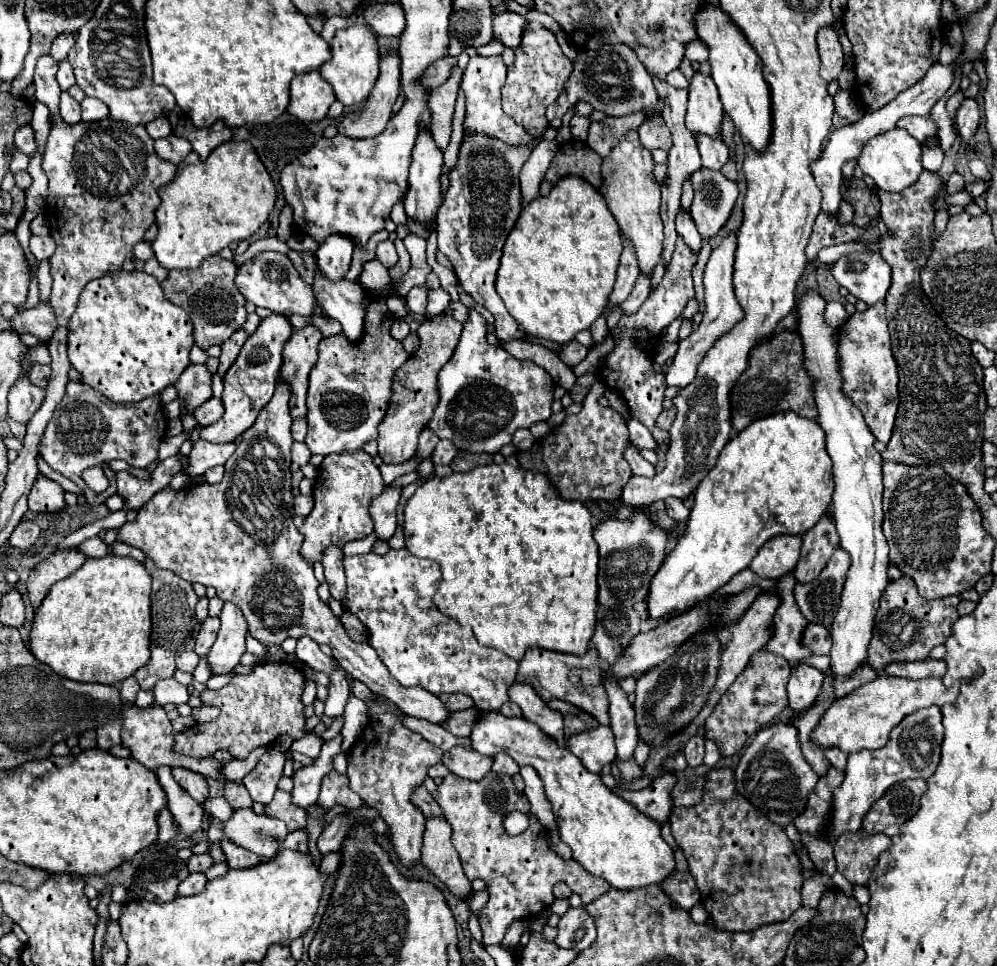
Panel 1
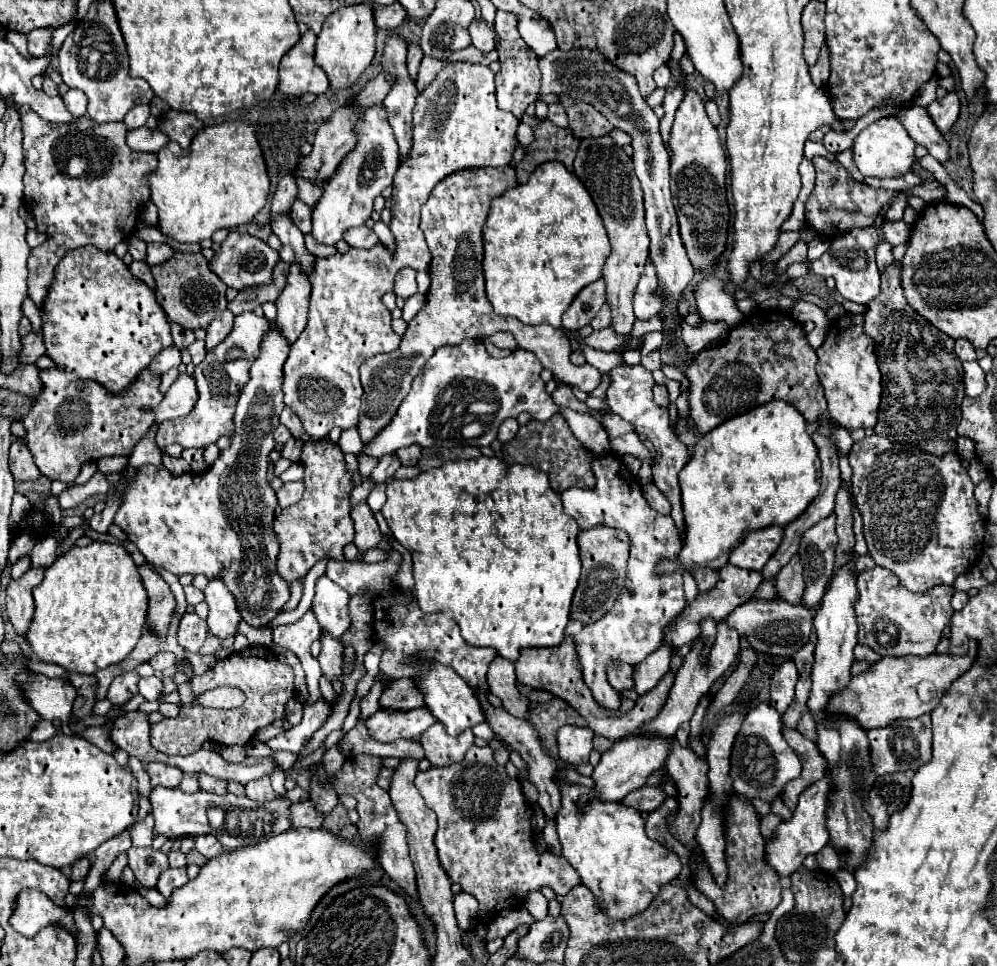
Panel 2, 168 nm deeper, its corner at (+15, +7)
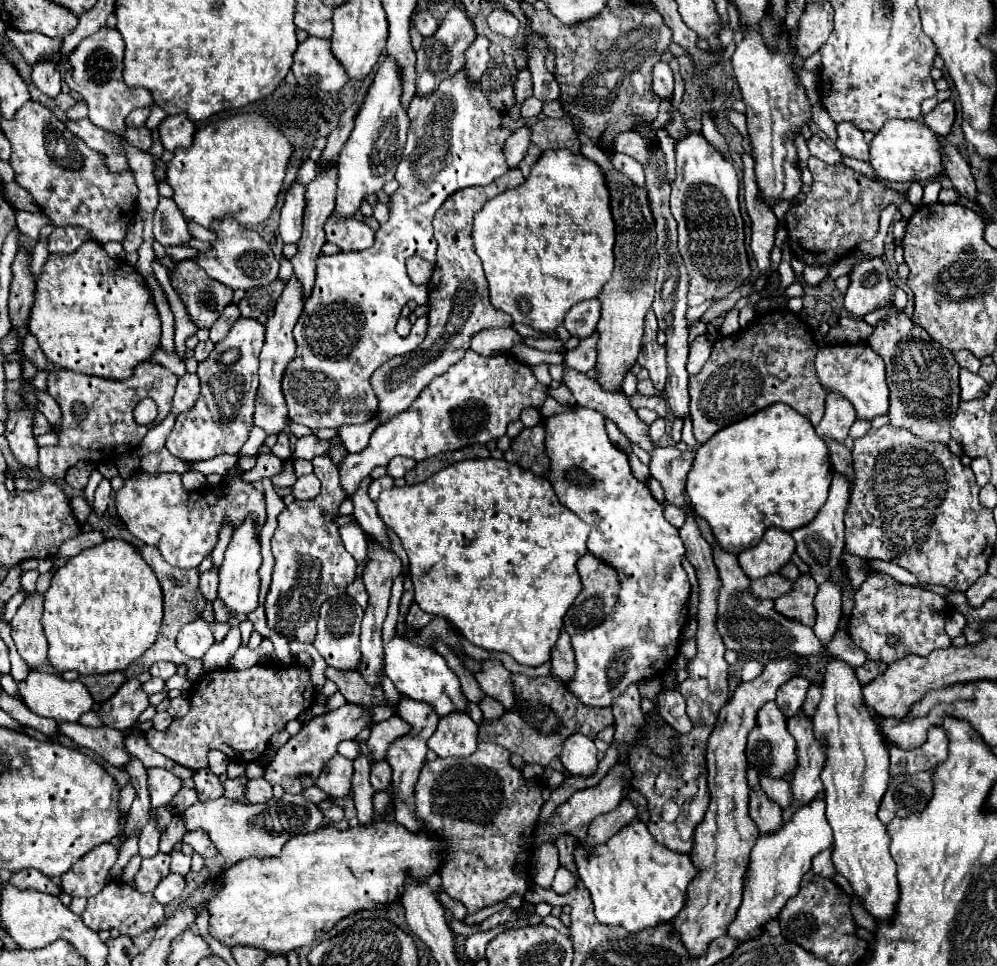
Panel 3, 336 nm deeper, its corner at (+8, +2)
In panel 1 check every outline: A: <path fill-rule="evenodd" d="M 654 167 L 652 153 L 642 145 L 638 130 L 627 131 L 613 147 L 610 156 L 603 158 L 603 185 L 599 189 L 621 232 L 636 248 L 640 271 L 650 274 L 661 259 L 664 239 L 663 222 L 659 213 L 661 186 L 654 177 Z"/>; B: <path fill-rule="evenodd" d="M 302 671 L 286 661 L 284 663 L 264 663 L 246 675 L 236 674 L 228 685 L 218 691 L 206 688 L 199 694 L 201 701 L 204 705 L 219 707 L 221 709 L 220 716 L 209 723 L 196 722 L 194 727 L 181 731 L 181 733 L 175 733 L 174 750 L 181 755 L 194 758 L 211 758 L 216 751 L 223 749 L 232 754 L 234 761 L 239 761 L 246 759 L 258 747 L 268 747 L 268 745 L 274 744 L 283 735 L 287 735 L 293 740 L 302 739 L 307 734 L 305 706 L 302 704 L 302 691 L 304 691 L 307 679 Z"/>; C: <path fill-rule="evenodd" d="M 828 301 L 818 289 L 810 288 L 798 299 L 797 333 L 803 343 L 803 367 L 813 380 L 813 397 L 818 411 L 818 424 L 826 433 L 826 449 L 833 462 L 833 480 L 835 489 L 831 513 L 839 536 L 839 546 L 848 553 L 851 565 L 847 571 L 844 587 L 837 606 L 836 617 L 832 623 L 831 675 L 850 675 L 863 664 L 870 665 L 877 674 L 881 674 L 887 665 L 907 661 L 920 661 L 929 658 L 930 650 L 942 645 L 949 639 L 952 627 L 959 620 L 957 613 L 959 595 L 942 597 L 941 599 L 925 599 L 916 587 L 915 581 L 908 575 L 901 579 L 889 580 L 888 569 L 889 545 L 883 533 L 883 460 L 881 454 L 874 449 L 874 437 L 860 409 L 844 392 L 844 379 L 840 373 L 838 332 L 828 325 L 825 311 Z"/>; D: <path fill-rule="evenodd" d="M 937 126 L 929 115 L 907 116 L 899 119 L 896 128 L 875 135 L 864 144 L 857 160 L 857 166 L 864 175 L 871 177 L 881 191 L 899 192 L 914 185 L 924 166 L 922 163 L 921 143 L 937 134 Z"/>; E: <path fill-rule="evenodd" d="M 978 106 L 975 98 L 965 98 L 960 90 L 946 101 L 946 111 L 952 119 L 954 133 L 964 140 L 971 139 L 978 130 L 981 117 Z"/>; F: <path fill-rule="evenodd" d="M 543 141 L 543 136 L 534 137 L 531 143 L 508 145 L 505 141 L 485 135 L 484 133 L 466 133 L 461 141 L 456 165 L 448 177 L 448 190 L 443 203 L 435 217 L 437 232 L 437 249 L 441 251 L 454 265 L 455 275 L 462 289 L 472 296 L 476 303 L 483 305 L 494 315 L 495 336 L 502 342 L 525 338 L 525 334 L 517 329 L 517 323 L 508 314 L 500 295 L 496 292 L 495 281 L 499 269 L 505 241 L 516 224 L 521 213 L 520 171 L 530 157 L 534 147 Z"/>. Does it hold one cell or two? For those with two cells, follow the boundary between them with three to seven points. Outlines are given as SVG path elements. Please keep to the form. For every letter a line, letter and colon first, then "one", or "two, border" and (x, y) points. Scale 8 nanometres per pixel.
A: one
B: one
C: two, border (889, 580), (879, 596), (878, 608), (873, 620), (872, 635), (867, 644), (865, 663)
D: two, border (896, 128), (904, 128), (920, 144)
E: two, border (965, 98), (961, 101), (955, 113), (955, 122), (959, 134)
F: one

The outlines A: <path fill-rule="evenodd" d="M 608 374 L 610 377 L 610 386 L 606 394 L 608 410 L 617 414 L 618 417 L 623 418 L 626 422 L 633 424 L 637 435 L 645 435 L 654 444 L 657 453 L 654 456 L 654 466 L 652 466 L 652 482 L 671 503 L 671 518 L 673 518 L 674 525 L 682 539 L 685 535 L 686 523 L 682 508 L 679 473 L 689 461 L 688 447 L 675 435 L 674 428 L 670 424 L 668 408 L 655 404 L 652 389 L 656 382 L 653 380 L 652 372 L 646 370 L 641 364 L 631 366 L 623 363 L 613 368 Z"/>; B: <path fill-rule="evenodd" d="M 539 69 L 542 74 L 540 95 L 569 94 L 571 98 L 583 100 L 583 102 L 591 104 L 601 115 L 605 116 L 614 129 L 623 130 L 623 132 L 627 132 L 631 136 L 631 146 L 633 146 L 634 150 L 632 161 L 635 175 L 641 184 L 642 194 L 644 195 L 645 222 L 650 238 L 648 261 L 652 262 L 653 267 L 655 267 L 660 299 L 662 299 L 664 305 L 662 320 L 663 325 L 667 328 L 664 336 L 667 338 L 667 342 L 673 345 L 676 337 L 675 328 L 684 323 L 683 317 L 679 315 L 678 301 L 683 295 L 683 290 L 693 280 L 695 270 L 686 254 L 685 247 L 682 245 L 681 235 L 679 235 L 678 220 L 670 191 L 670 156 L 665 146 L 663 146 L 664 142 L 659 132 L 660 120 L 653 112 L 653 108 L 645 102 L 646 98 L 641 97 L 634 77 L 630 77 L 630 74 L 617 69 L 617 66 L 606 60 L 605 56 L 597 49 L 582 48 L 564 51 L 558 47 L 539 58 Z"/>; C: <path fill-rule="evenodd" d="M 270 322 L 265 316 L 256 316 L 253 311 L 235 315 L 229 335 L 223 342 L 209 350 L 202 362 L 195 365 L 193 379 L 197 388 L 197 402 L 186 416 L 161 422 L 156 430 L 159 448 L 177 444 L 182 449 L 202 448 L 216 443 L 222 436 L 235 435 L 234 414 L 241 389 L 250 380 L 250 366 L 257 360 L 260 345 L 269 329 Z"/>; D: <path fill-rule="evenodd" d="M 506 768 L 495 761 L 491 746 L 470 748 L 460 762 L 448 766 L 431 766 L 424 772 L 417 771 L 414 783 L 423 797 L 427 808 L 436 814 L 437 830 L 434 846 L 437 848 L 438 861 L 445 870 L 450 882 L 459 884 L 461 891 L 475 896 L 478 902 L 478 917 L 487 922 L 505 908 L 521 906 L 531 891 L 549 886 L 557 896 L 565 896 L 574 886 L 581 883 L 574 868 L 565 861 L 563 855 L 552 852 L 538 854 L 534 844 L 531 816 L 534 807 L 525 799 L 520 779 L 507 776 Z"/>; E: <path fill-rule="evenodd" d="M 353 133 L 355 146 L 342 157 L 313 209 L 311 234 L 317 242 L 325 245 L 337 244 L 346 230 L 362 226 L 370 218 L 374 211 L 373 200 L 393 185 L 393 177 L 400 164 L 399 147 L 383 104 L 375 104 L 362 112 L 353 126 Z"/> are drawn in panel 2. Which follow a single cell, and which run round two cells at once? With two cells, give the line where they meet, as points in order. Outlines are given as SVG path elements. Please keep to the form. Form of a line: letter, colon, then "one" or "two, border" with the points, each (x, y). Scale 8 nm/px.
A: one
B: one
C: one
D: one
E: one

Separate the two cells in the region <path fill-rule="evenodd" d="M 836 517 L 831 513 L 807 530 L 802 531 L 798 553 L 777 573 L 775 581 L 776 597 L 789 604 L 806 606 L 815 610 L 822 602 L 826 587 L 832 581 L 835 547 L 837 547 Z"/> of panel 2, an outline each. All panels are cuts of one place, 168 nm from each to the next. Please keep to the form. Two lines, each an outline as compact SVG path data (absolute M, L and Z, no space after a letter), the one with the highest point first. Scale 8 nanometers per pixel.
M834 513L802 531L798 549L806 582L802 606L815 610L822 602L833 577L837 541Z
M798 553L794 554L788 564L777 573L775 581L776 597L789 604L802 605L803 593L806 590L803 566Z

